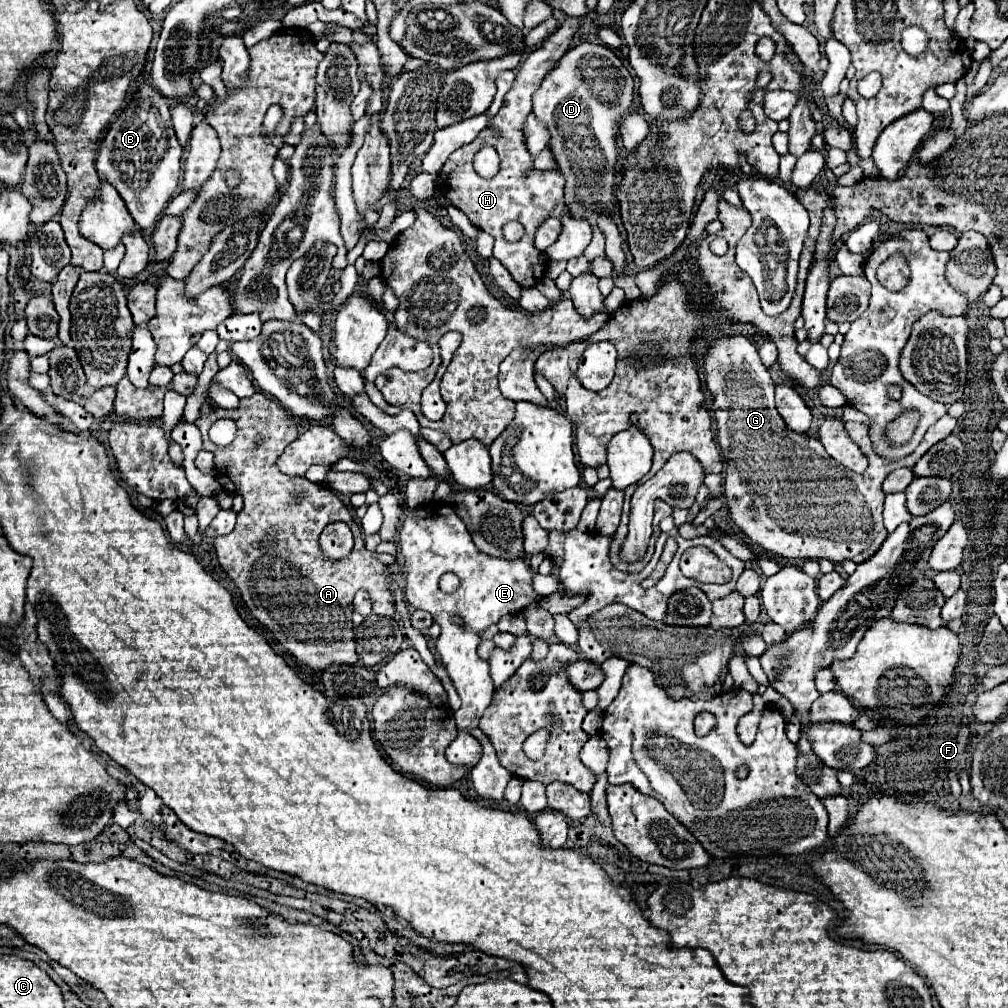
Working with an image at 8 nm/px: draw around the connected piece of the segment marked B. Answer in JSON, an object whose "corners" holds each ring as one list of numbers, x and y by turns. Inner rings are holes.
{"corners":[[142,82,134,96,136,98,132,98,120,112,102,140,96,158,96,172,118,190,136,224,146,230,158,224,158,218,162,218,162,212,178,188,182,148,172,128,170,106,160,92,148,82]]}

